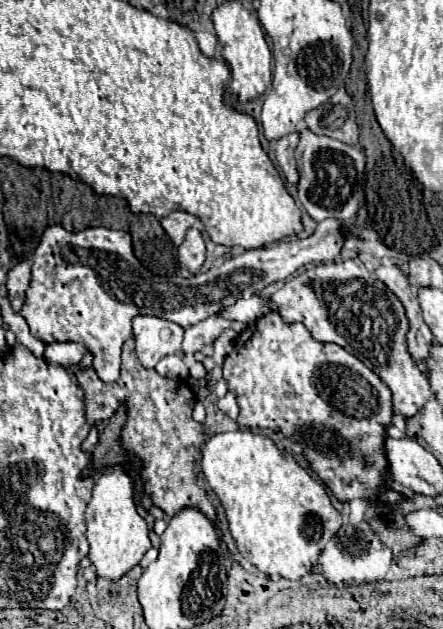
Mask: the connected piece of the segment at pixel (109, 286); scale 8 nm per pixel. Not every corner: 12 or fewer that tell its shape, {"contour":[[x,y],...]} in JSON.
{"contour":[[45,229],[21,315],[119,377],[135,315],[191,327],[343,247],[305,239],[157,277],[127,231]]}

